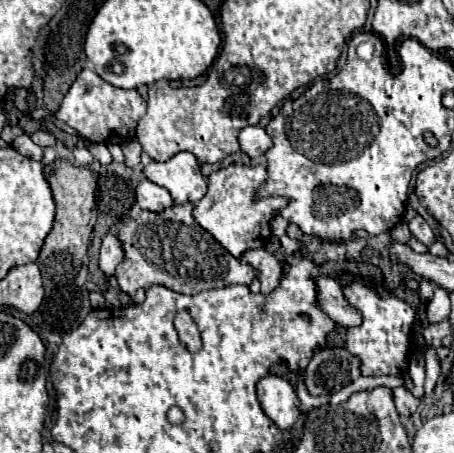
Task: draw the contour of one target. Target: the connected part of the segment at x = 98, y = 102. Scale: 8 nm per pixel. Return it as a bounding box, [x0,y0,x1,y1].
[29,67,146,143]

